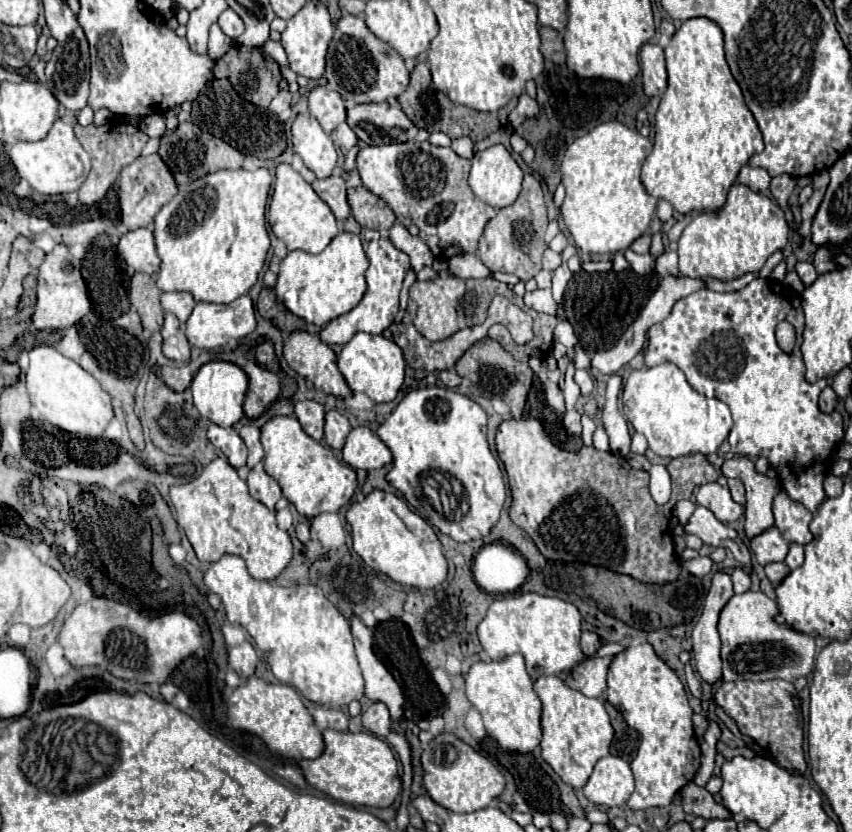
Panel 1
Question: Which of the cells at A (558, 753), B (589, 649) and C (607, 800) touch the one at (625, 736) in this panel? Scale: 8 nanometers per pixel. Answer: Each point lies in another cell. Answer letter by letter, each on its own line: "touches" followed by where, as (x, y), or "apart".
A: touches (610, 722)
B: apart
C: touches (620, 758)

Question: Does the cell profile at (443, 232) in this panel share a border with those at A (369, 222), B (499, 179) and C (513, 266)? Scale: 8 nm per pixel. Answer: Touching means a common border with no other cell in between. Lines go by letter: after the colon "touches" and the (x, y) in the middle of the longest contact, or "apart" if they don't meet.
A: touches (382, 200)
B: touches (474, 192)
C: touches (483, 230)

